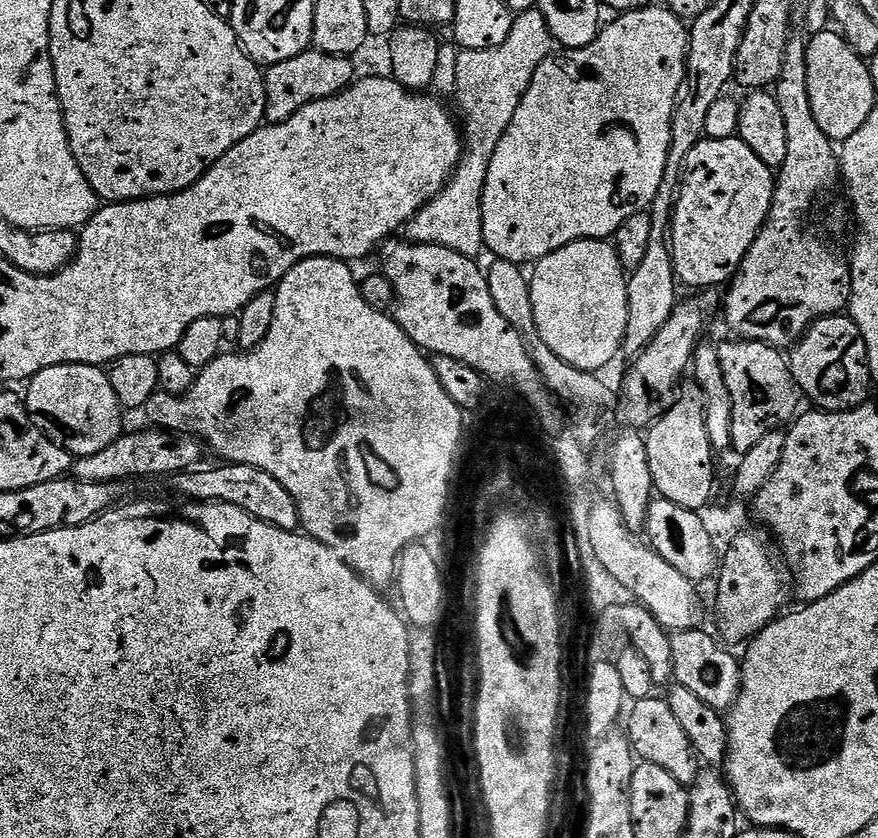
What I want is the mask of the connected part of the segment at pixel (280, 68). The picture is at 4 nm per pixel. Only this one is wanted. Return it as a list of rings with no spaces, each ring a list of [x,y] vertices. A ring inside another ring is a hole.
[[[309,50],[294,58],[286,58],[286,62],[267,65],[264,72],[264,89],[266,90],[266,110],[264,119],[269,124],[281,124],[290,119],[302,106],[310,106],[310,102],[325,100],[349,88],[357,79],[351,59],[347,56],[335,56]]]

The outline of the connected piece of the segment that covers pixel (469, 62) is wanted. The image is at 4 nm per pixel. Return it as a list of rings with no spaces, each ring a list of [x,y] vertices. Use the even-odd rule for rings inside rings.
[[[538,8],[528,9],[522,13],[519,13],[514,19],[511,28],[511,32],[502,46],[490,47],[489,50],[464,50],[461,49],[458,52],[456,60],[456,78],[455,78],[455,93],[454,100],[458,102],[458,108],[461,112],[460,126],[462,129],[462,155],[460,157],[460,165],[456,167],[452,177],[445,184],[444,189],[436,195],[426,206],[422,206],[422,210],[416,212],[416,217],[413,220],[409,220],[402,229],[402,236],[409,244],[429,244],[430,246],[446,246],[450,250],[454,250],[458,254],[463,256],[470,256],[473,258],[479,257],[479,252],[485,251],[484,247],[484,235],[482,234],[482,190],[486,186],[486,174],[490,170],[490,158],[494,154],[494,151],[498,148],[498,143],[502,140],[502,135],[506,132],[507,126],[510,126],[510,121],[514,118],[514,113],[518,110],[518,106],[521,104],[522,98],[525,96],[526,90],[529,89],[529,84],[533,80],[534,74],[537,72],[538,66],[550,56],[554,50],[554,41],[552,35],[549,32],[549,26],[545,21],[545,16],[542,15]]]

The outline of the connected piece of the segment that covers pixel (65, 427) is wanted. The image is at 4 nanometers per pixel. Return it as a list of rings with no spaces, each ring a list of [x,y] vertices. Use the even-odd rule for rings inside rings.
[[[59,364],[42,370],[37,376],[27,381],[28,393],[23,393],[24,407],[28,409],[28,417],[48,435],[55,444],[61,444],[73,457],[98,454],[114,443],[122,435],[120,428],[120,412],[122,405],[118,402],[118,394],[114,394],[114,386],[110,386],[110,378],[103,367],[95,364]]]

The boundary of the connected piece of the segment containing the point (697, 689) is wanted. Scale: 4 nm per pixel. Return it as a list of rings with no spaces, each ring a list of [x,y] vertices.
[[[700,628],[688,629],[685,632],[672,632],[672,675],[686,690],[698,694],[706,706],[717,710],[731,709],[740,697],[740,669],[741,661],[736,660],[723,648],[715,635],[704,632]]]

